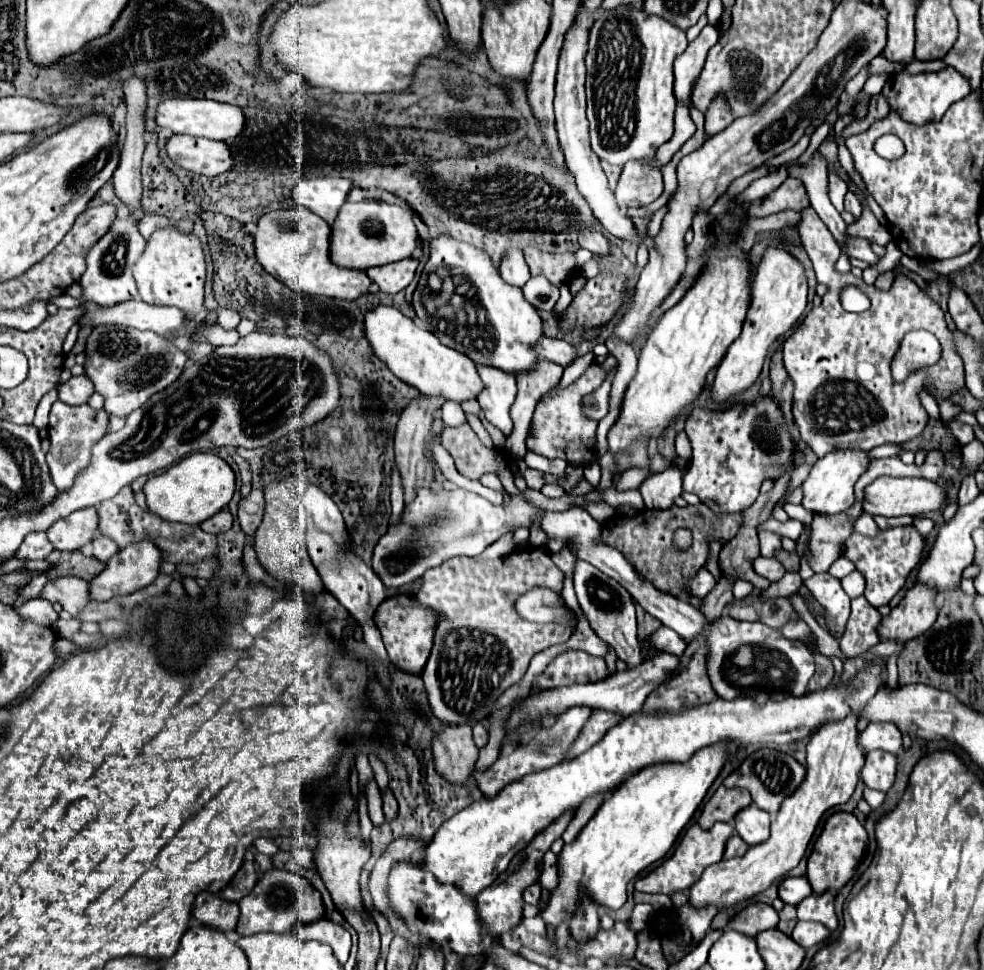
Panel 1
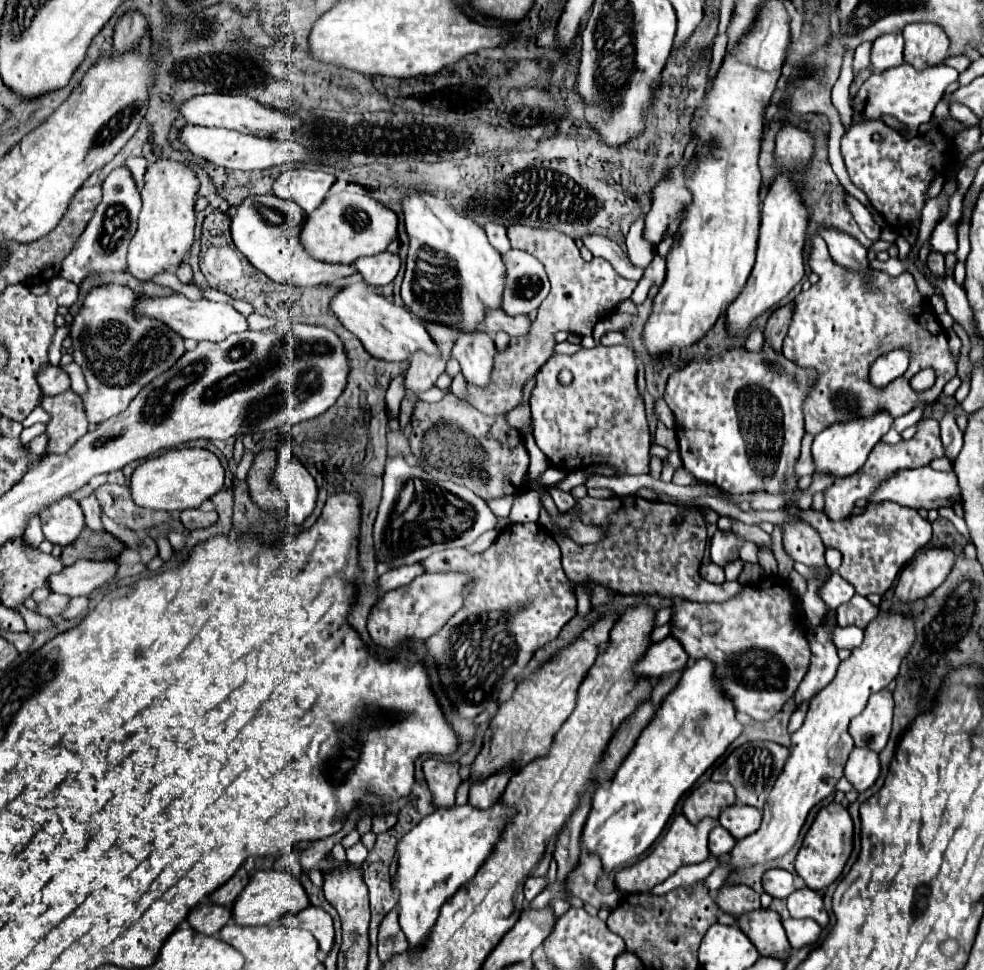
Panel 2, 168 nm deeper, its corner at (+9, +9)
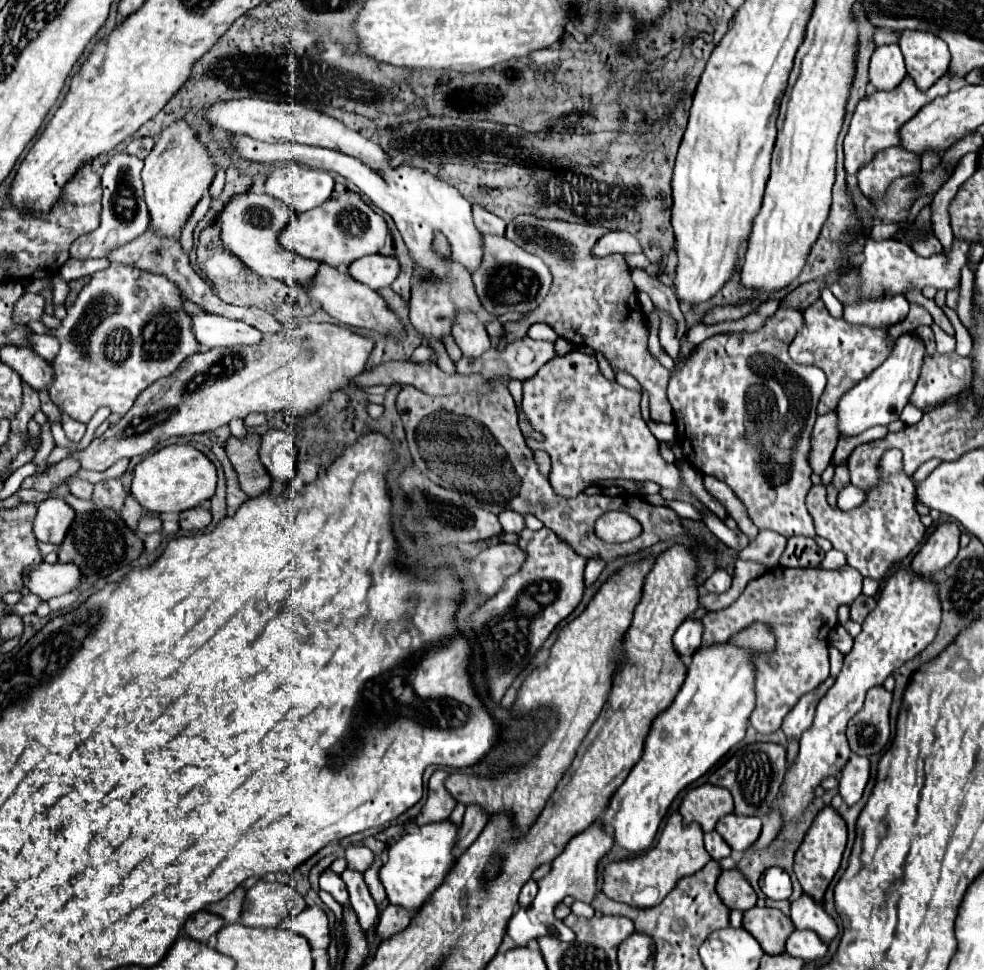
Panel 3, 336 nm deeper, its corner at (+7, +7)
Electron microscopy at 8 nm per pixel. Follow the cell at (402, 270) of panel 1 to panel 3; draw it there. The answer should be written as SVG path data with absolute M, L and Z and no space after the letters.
M382 254L362 256L348 266L348 274L354 280L370 286L372 290L390 286L398 276L398 272L400 272L398 260L394 256L382 256Z

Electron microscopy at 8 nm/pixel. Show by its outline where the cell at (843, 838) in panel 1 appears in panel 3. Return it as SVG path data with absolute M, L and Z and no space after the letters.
M826 806L814 818L814 822L812 822L810 830L806 832L804 842L800 844L800 850L796 850L796 858L794 858L794 872L798 876L798 882L800 882L802 890L808 892L816 902L822 902L826 888L830 886L836 870L840 868L844 848L846 848L846 822L832 806Z

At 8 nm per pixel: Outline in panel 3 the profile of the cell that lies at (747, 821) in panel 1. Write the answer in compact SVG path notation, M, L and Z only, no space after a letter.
M728 814L728 816L720 818L720 822L716 824L716 832L720 832L724 842L732 850L738 850L738 852L748 850L758 840L760 828L762 828L760 818L736 816L736 814Z

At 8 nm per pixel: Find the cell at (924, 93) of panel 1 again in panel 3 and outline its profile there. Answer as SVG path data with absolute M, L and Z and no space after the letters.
M944 74L932 88L928 88L926 92L918 90L914 86L914 80L910 76L906 76L894 90L890 92L874 92L870 98L860 100L860 104L856 106L856 112L852 116L850 122L850 130L844 138L844 168L846 174L856 176L858 170L862 166L866 166L876 152L888 148L888 146L898 146L900 138L898 138L898 130L902 124L906 124L910 118L914 118L918 114L918 110L926 104L930 104L934 98L938 96L946 96L948 94L948 84L950 84L950 76Z

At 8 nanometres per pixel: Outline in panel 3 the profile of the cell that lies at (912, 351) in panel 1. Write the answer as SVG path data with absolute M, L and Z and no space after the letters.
M904 332L896 338L888 358L864 380L860 380L852 390L848 390L838 404L838 428L840 434L860 434L872 426L888 426L900 418L902 408L908 404L908 398L920 376L924 360L924 342L916 332Z

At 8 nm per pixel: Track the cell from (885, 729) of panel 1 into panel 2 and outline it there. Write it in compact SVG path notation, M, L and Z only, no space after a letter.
M880 690L870 696L866 708L850 722L850 736L856 746L870 748L874 752L884 750L892 728L892 708L894 702L888 690Z

